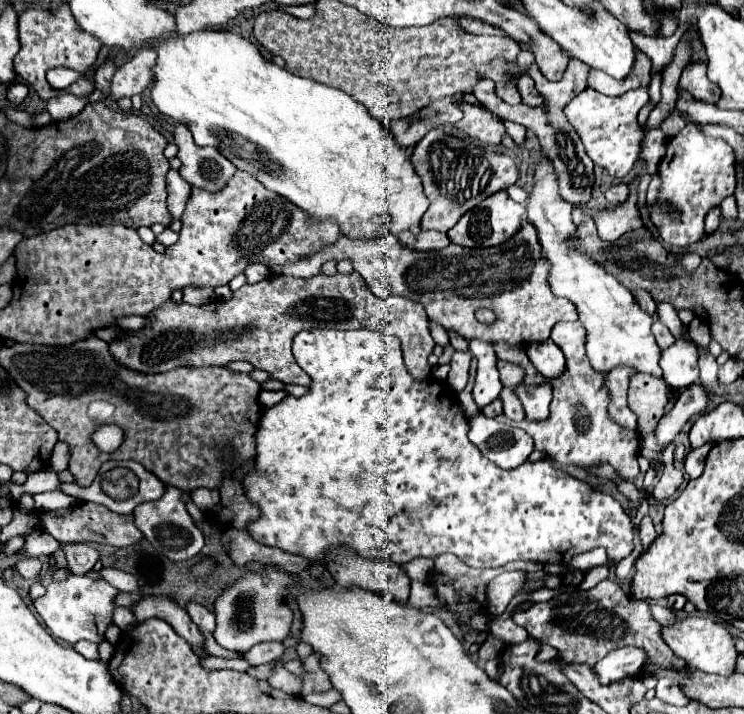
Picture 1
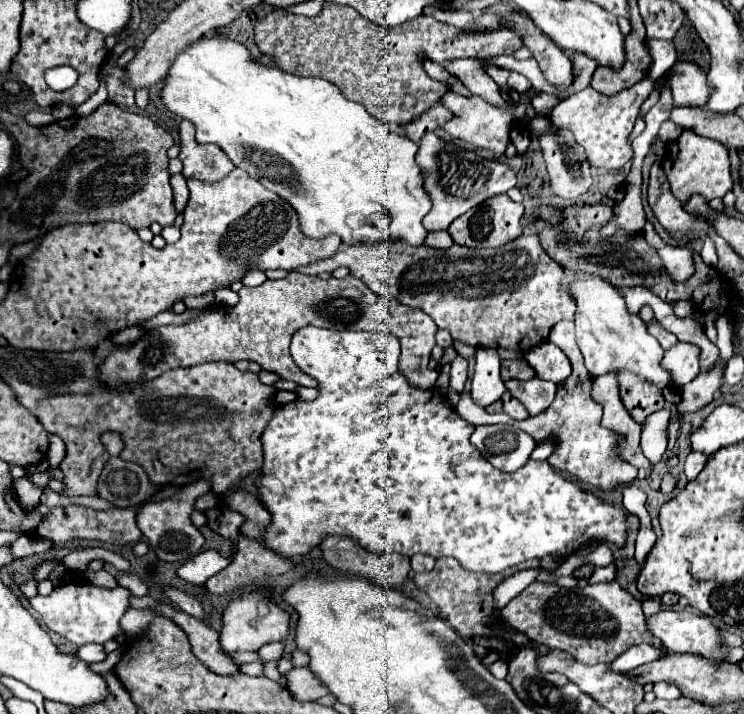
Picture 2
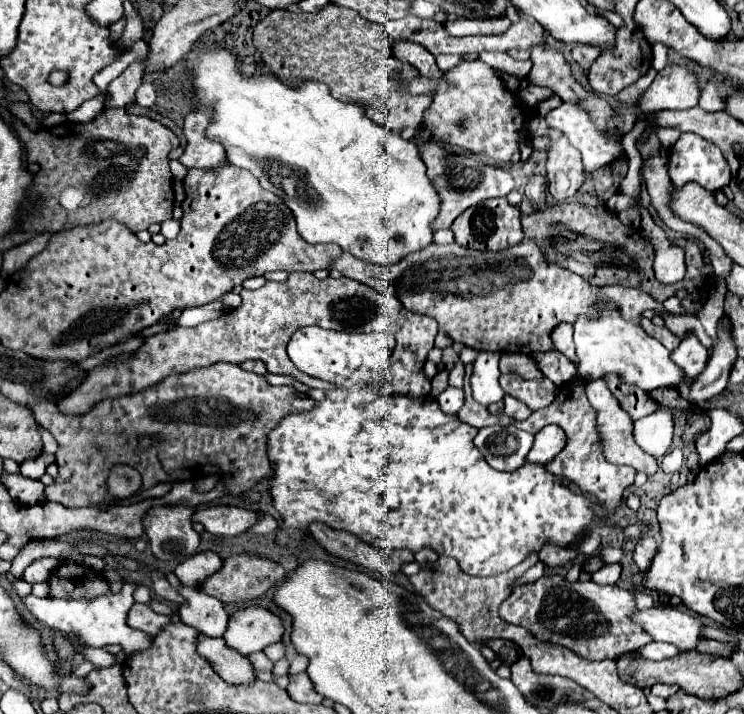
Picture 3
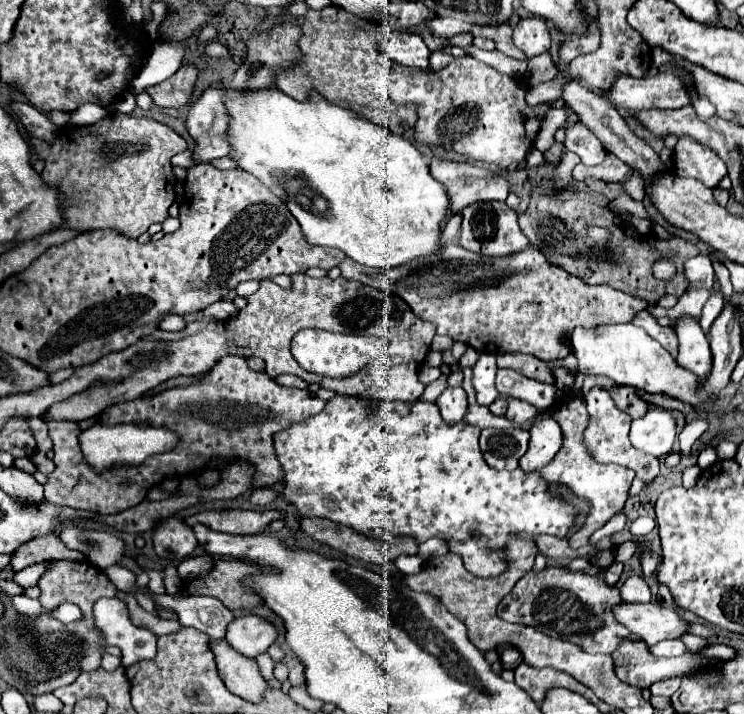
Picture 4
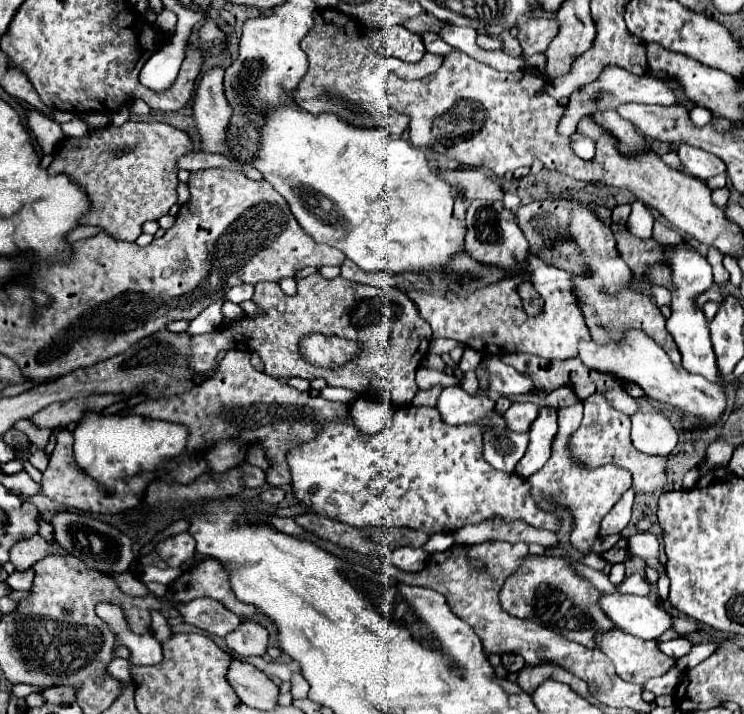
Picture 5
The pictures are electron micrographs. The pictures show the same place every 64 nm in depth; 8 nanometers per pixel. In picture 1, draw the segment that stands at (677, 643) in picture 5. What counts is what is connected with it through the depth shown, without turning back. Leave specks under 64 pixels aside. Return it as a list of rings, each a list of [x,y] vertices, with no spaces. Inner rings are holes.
[[[624,646],[618,650],[612,650],[602,660],[594,664],[594,674],[598,676],[598,682],[602,686],[618,682],[622,678],[632,678],[640,672],[640,666],[644,666],[646,654],[634,646]]]

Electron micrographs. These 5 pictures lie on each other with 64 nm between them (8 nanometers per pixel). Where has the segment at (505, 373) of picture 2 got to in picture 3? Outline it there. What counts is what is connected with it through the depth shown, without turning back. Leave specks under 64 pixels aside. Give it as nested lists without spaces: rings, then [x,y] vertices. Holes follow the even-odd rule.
[[[502,354],[500,358],[500,372],[512,372],[522,376],[524,380],[542,380],[542,372],[536,368],[534,360],[526,354]]]

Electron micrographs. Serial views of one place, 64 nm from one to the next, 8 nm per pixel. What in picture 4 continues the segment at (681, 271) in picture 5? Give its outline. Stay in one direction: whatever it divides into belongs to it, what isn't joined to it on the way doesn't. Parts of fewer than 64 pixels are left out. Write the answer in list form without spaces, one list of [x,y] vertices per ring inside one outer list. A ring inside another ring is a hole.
[[[698,256],[698,258],[692,258],[684,264],[686,268],[686,278],[690,280],[690,286],[688,290],[694,290],[694,288],[712,288],[714,284],[714,268],[712,268],[712,262],[708,256]],[[680,316],[676,320],[676,334],[680,340],[676,362],[698,378],[706,378],[712,366],[712,352],[698,320],[692,316]]]

